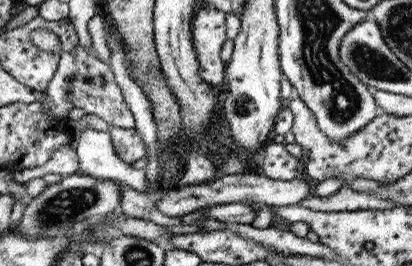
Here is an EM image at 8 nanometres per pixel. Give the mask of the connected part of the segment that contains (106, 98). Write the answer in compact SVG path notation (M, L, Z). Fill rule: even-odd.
M75 47L73 51L69 53L60 53L59 61L57 67L55 68L55 73L51 76L48 81L47 87L42 91L45 96L43 102L40 101L43 110L53 118L57 118L61 122L68 120L68 112L73 108L82 109L85 114L95 115L99 117L102 121L108 124L109 127L120 127L121 129L133 129L134 119L131 115L131 111L127 109L125 105L125 100L121 95L119 86L114 82L113 74L109 69L107 63L101 62L91 51L87 53L83 47Z

